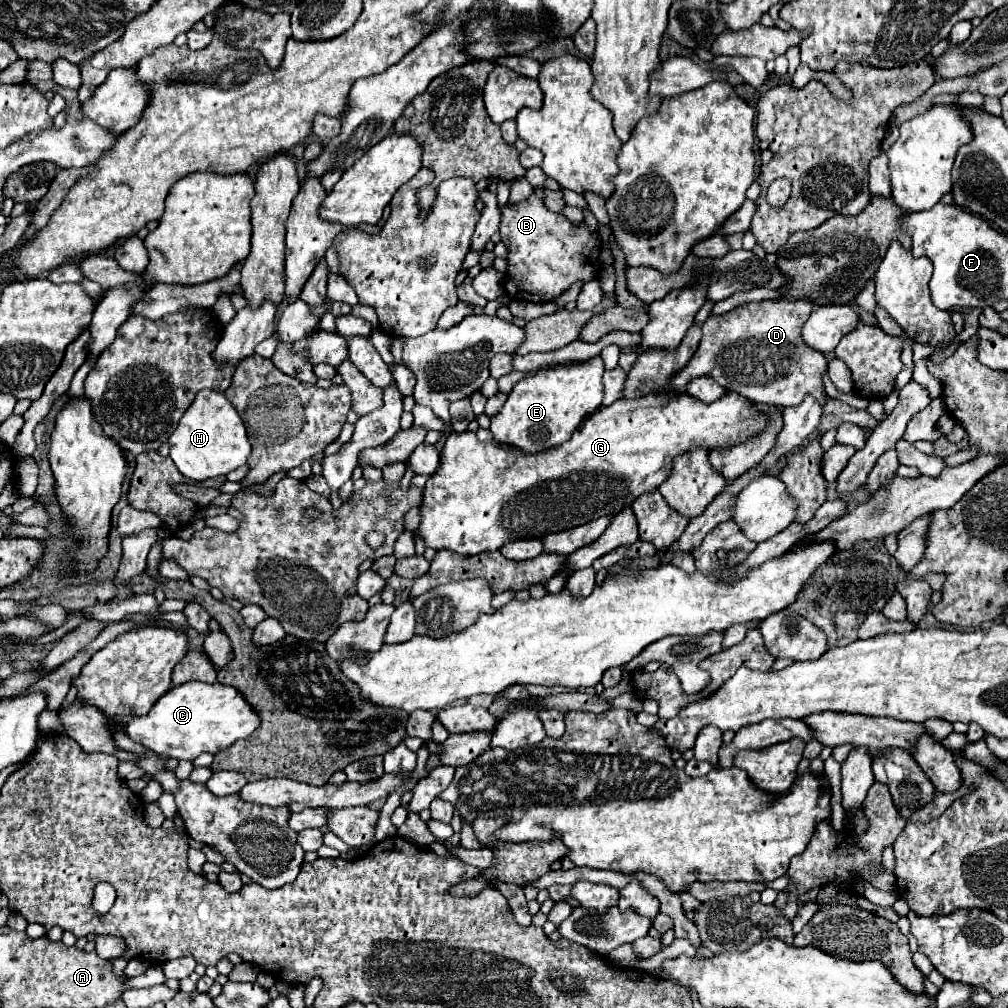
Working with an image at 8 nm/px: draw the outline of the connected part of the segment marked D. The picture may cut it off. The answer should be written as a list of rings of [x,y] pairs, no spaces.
[[[760,301],[760,303],[744,303],[730,313],[724,315],[710,315],[702,329],[702,339],[698,351],[690,359],[690,363],[676,373],[672,379],[672,389],[684,393],[686,383],[694,377],[708,375],[716,379],[724,389],[736,391],[746,399],[756,403],[774,405],[774,407],[788,407],[800,405],[806,395],[814,395],[820,405],[826,403],[826,389],[824,389],[824,373],[826,373],[826,359],[820,351],[804,347],[800,337],[800,329],[812,311],[812,303],[808,301]]]

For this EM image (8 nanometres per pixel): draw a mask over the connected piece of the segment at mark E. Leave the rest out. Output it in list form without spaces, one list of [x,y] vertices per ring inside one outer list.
[[[598,355],[574,365],[540,369],[536,375],[520,379],[510,391],[504,407],[492,417],[490,431],[494,439],[498,443],[514,445],[526,453],[546,451],[568,441],[574,429],[602,405],[602,373],[604,361]]]

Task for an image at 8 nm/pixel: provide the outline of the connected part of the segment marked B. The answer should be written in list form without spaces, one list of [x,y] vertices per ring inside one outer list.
[[[538,189],[522,203],[504,209],[500,235],[508,247],[508,273],[504,289],[512,299],[542,303],[554,301],[572,283],[588,283],[600,273],[602,241],[596,231],[590,231],[586,221],[574,225],[562,213],[548,211],[538,201]]]

